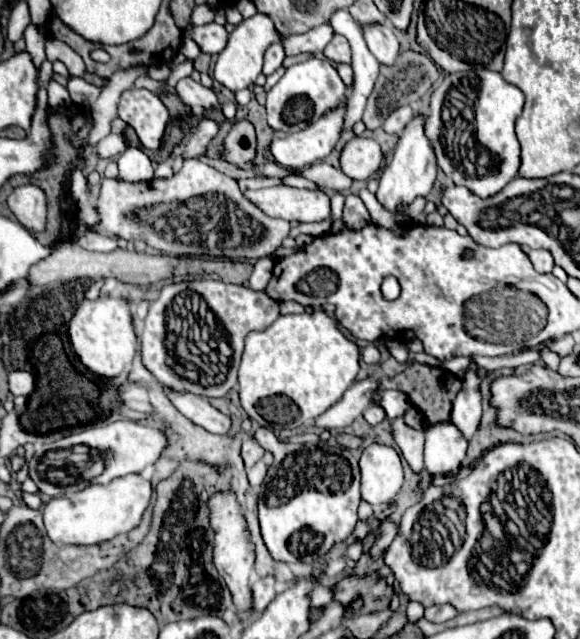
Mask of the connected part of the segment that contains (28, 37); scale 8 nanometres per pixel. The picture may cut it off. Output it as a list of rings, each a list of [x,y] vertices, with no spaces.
[[[33,22],[25,28],[25,42],[27,42],[29,54],[33,56],[33,62],[39,68],[39,64],[45,60],[45,46],[43,46],[43,36],[39,34],[39,30]]]

